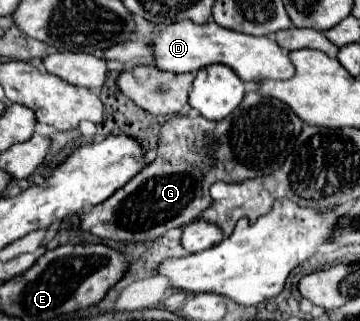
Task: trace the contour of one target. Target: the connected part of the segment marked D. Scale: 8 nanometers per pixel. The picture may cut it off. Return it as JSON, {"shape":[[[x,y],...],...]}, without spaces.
{"shape":[[[189,20],[159,26],[159,36],[153,40],[155,66],[169,72],[193,72],[209,64],[225,64],[243,82],[259,84],[263,80],[289,80],[295,74],[295,68],[289,60],[289,54],[275,42],[265,36],[241,34],[235,30],[221,28],[215,22],[207,24],[189,24]]]}

